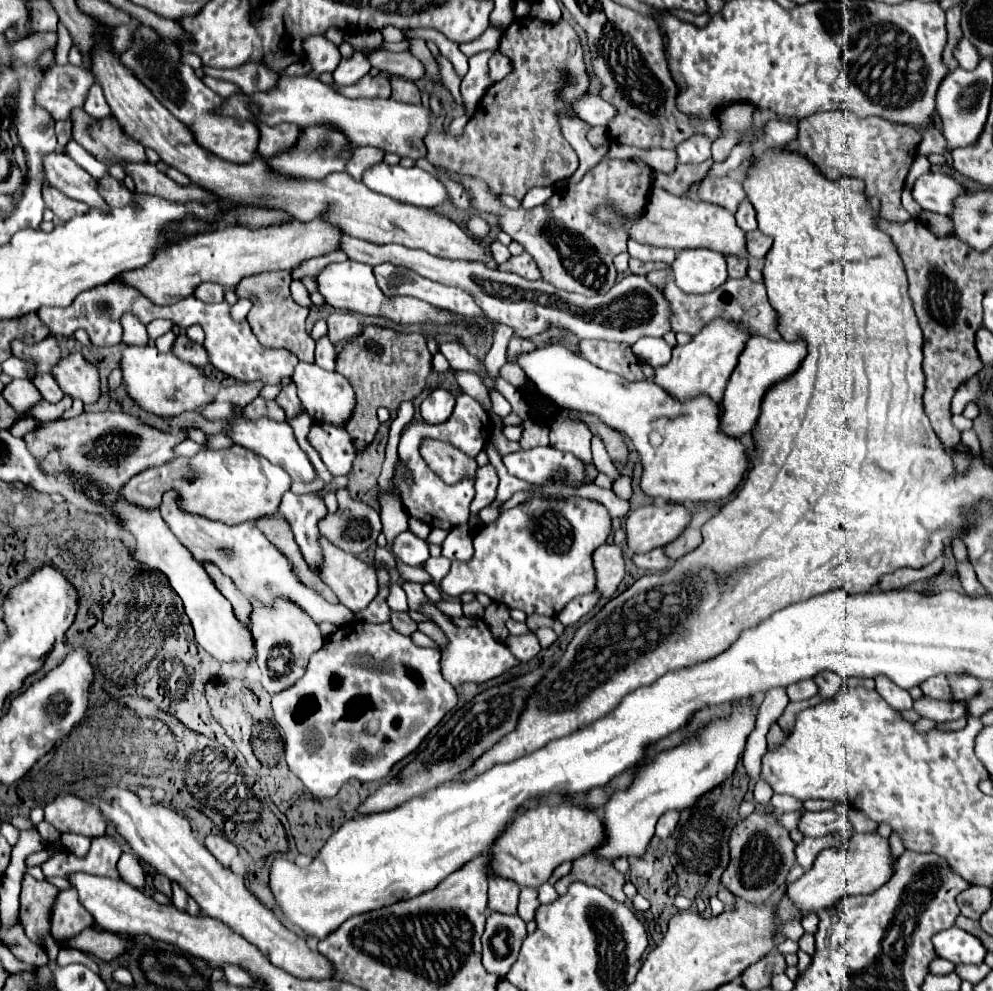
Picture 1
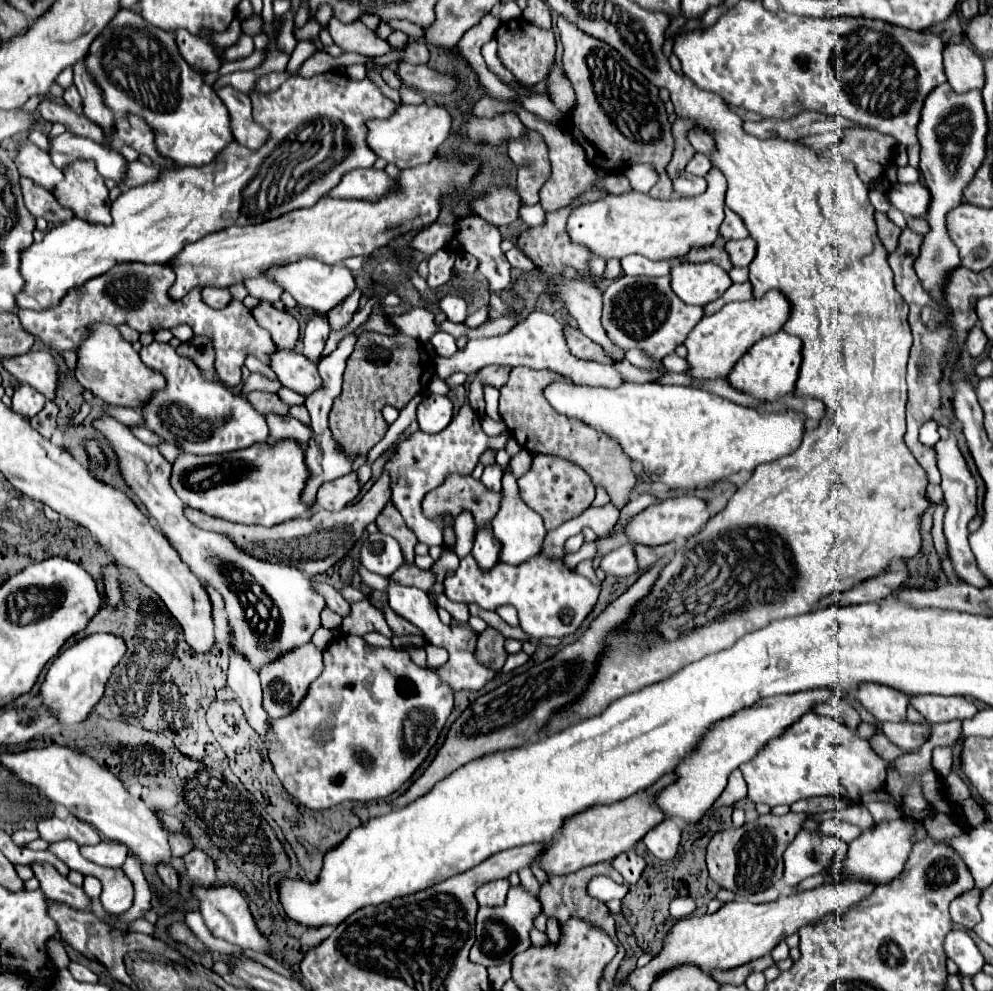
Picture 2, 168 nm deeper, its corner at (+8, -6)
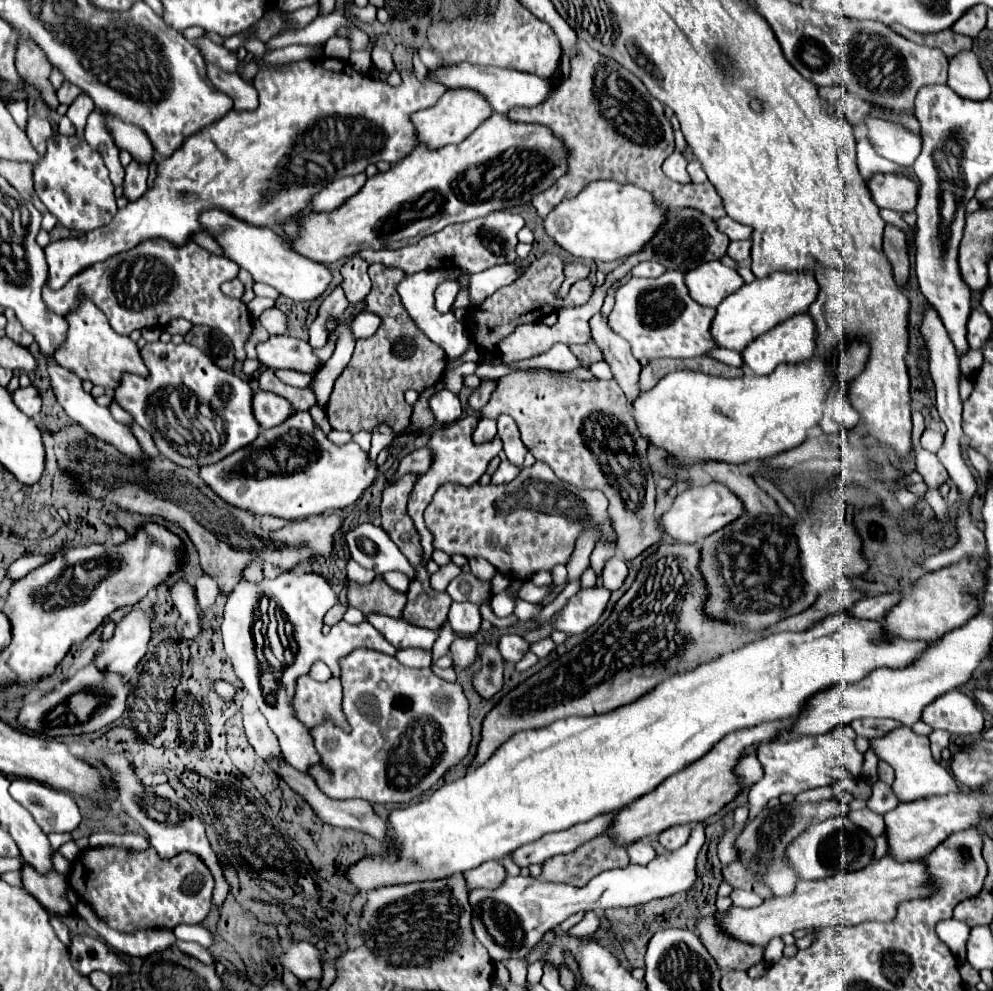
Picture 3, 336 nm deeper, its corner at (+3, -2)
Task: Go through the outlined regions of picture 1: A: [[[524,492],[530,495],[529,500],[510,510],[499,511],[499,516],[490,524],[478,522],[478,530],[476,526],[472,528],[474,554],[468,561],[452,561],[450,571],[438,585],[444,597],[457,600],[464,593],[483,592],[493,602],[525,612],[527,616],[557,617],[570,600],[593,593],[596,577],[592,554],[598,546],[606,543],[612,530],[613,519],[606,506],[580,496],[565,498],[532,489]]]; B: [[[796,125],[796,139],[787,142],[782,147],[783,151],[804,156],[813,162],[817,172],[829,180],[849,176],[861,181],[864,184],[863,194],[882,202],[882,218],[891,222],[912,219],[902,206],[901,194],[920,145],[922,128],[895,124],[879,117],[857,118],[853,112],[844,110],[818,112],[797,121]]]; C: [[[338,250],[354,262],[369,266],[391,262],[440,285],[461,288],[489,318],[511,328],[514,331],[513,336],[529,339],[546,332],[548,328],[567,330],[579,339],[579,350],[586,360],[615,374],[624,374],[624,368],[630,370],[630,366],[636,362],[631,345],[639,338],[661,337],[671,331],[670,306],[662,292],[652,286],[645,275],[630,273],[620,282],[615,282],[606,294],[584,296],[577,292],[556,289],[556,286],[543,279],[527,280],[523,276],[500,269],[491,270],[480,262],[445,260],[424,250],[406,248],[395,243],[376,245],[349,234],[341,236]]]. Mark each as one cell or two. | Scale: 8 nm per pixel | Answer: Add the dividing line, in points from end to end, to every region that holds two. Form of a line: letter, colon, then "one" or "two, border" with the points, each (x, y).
A: one
B: one
C: two, border (579, 339), (613, 340), (630, 345)

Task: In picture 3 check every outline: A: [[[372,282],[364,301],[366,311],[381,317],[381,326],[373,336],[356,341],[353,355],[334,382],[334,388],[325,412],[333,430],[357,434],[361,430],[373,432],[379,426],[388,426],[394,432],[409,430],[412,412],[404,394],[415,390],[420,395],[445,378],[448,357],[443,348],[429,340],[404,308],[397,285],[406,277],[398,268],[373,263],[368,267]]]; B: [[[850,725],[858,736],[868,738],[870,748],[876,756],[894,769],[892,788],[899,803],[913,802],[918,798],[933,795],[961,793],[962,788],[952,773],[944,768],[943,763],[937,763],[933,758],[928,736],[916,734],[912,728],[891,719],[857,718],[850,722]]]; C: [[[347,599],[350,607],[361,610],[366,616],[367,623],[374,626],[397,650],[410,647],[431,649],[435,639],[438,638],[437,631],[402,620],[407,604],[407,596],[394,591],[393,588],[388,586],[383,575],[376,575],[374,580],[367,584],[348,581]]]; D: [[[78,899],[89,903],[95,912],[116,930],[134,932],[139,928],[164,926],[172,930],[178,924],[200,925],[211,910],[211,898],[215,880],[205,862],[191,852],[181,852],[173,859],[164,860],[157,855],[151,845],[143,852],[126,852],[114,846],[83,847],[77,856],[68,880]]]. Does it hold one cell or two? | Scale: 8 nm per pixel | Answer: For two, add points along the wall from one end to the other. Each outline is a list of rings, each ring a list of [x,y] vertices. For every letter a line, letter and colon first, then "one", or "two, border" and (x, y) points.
A: one
B: two, border (902, 725), (889, 730), (880, 737), (870, 740)
C: two, border (366, 616), (374, 611), (401, 619)
D: one

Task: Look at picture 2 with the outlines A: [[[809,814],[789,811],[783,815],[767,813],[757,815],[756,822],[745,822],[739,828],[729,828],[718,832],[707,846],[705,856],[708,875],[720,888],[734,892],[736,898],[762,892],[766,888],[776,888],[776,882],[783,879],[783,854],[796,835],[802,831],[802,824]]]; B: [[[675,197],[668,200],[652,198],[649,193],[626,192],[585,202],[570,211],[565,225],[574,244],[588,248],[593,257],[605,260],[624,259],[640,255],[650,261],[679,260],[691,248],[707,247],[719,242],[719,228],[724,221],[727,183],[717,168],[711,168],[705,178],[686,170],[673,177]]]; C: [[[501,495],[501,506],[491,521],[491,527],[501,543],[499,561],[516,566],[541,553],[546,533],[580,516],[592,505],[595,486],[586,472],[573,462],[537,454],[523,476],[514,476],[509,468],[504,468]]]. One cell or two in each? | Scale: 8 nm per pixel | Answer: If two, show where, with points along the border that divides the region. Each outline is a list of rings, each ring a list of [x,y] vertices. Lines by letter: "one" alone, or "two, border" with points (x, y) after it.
A: one
B: two, border (705, 178), (706, 187), (702, 192), (692, 196), (676, 196)
C: two, border (517, 477), (516, 485), (519, 497), (542, 519), (546, 532)

